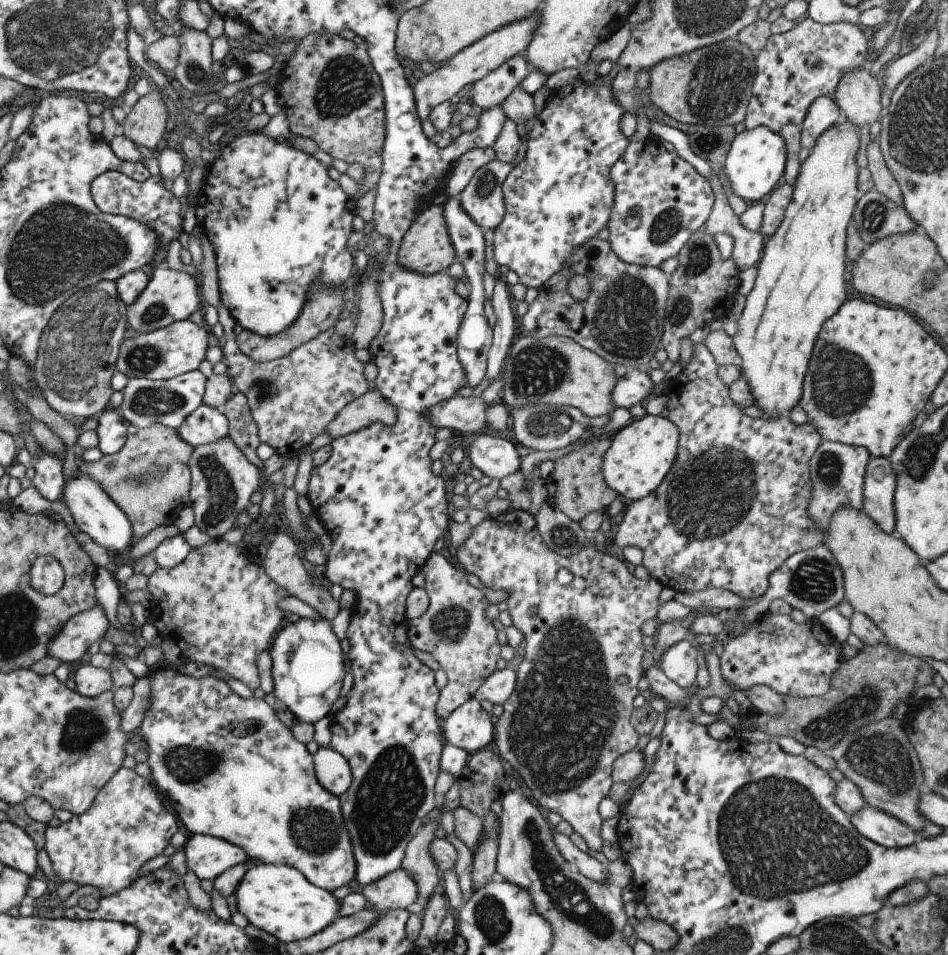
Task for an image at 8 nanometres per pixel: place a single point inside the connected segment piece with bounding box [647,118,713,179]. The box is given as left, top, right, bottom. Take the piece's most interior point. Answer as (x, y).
(679, 141)

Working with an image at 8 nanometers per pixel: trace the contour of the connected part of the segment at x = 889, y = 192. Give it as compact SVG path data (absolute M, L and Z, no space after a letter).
M879 135L870 136L867 143L865 156L867 159L866 168L873 180L874 190L883 194L887 200L891 200L895 206L900 206L902 202L901 190L891 172L883 160L880 146Z

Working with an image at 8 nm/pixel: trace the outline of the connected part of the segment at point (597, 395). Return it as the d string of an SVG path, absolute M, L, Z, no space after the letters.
M520 336L509 346L503 371L502 405L507 409L523 404L573 406L587 418L608 416L614 410L609 398L616 380L613 365L567 336Z

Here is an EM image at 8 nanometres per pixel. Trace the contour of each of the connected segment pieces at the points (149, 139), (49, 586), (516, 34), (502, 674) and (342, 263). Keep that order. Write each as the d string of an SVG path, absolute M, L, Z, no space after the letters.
M158 89L150 90L140 96L139 100L125 111L126 116L120 125L119 135L137 146L145 146L147 150L157 151L167 122L163 95L164 93Z
M40 556L33 560L29 568L29 586L39 594L55 594L64 582L63 569L50 556Z
M533 10L531 16L521 18L517 22L511 22L499 30L489 33L487 36L480 38L477 42L470 44L467 48L461 50L449 58L448 61L440 63L439 68L433 72L423 73L419 78L410 79L409 83L413 81L411 87L413 100L417 108L417 118L423 124L429 116L429 112L437 106L440 102L449 101L462 86L465 84L473 84L476 80L481 80L483 76L487 76L491 70L499 68L505 60L509 60L511 56L523 55L529 40L531 40L531 32L535 30L535 26L539 24L539 10Z
M511 668L495 669L487 678L483 678L481 686L475 690L475 700L485 700L491 704L502 705L515 688L515 671Z
M257 132L250 134L242 134L227 143L219 152L219 156L209 163L209 170L202 177L201 192L195 202L194 213L196 224L202 229L202 233L207 236L211 248L215 255L216 278L220 303L227 308L234 322L241 326L242 330L249 330L261 336L275 336L281 330L289 328L305 300L307 300L307 290L311 288L311 284L315 280L321 282L323 288L344 288L344 282L347 277L354 271L353 255L350 250L351 222L355 215L355 199L341 190L336 180L332 180L327 175L328 167L323 166L318 160L313 158L311 154L306 154L301 150L295 149L287 140L287 138L278 136L270 138Z

